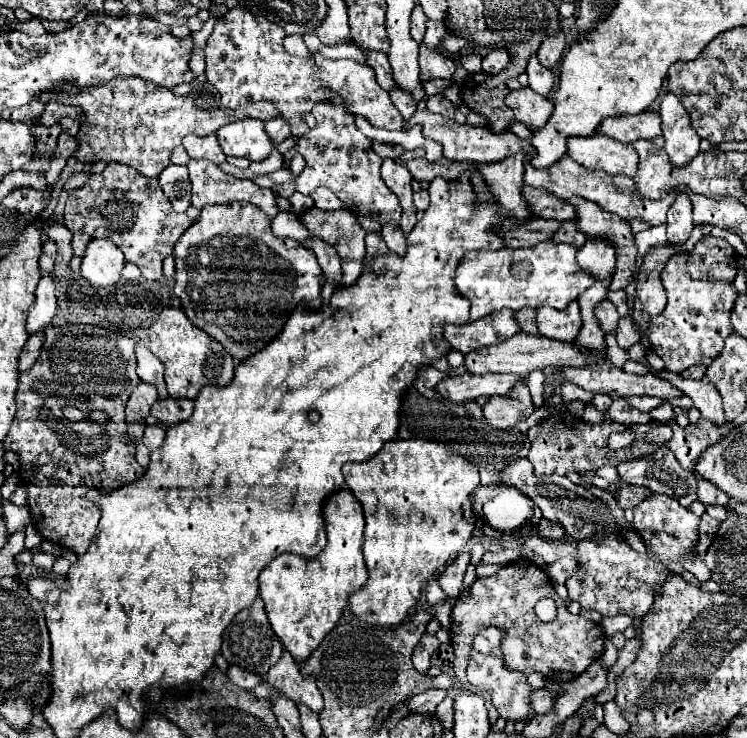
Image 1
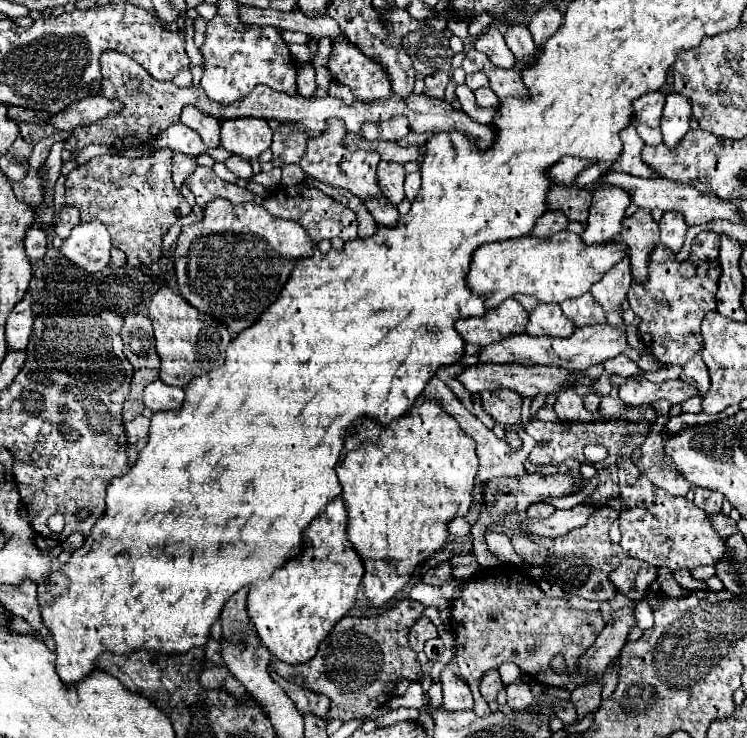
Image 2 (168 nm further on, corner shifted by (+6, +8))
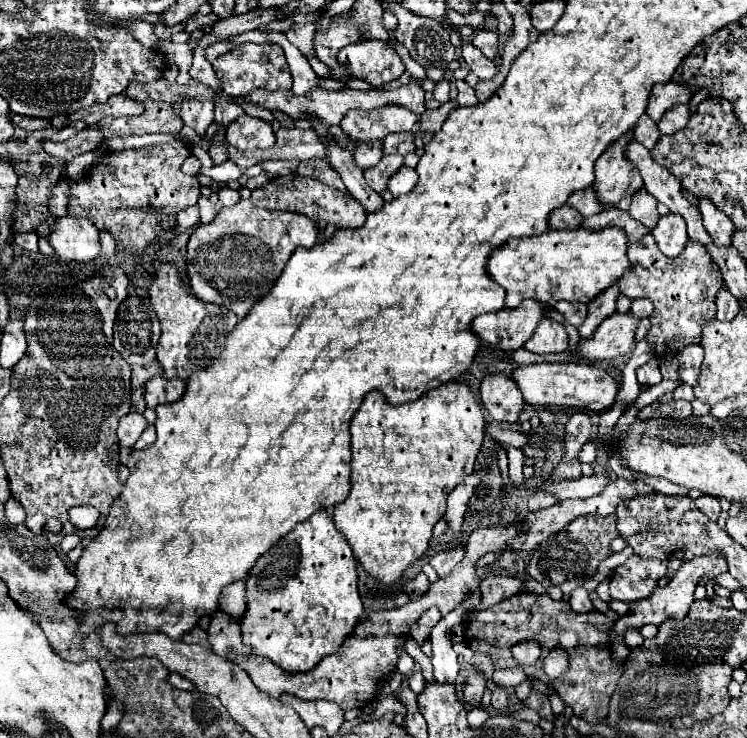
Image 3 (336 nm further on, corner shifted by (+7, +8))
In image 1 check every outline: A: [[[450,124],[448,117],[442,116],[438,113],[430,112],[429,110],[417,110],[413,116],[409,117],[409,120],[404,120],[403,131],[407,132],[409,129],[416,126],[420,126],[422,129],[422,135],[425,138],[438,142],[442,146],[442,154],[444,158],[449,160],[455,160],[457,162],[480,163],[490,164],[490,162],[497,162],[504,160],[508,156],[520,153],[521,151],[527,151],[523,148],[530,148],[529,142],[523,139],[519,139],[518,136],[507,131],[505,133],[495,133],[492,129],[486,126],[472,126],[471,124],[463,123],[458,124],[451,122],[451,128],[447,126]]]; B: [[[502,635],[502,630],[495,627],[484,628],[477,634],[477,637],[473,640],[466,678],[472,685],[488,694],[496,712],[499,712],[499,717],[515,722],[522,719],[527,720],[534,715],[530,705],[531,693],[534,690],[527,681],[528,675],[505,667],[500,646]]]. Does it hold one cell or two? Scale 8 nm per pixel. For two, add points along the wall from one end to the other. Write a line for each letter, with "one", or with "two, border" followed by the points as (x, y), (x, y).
A: one
B: one

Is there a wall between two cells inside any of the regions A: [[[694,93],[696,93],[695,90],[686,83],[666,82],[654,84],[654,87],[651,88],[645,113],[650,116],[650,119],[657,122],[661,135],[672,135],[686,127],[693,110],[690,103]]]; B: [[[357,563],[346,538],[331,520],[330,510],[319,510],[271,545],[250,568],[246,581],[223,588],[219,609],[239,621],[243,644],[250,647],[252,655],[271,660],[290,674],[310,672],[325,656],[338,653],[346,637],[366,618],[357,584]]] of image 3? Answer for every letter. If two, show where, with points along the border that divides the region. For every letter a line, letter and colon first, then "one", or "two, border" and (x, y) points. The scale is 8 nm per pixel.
A: two, border (689, 104), (687, 102), (675, 103), (656, 121)
B: two, border (245, 581), (245, 608), (238, 618), (239, 620)

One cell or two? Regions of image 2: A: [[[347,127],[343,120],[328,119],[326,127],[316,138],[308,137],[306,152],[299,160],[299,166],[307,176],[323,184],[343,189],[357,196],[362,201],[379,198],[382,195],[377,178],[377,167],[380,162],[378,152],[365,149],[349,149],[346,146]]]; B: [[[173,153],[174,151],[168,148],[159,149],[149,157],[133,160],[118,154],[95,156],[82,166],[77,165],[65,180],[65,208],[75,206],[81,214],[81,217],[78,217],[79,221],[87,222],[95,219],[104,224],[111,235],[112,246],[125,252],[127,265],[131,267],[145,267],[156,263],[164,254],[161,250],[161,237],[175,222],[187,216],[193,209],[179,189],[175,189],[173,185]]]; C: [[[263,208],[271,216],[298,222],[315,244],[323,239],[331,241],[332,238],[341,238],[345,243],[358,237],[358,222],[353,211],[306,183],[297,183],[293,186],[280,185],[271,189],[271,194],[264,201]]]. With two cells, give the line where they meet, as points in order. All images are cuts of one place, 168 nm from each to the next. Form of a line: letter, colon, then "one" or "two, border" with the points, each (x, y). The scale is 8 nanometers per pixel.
A: one
B: one
C: one

